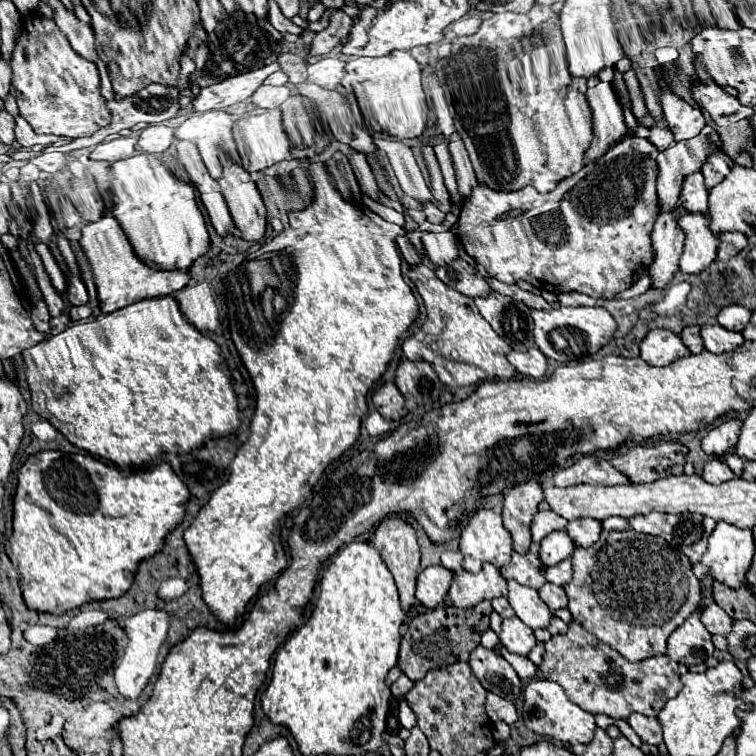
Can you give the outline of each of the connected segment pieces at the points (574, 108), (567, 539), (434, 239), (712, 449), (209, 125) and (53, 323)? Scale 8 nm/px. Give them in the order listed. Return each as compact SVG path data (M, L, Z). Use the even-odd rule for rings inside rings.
M534 3L532 9L528 13L494 13L490 19L484 19L478 33L474 35L466 35L466 37L456 37L452 41L452 53L450 57L440 61L442 73L444 73L444 85L446 85L446 93L448 93L448 103L450 103L450 113L454 117L454 125L456 125L456 133L462 137L466 151L470 155L470 161L474 165L476 177L480 183L484 183L490 189L498 189L498 191L518 191L524 185L532 185L536 187L536 191L540 193L548 193L552 189L556 189L556 185L578 173L584 167L584 155L590 147L592 141L592 119L590 119L590 105L586 101L586 81L584 79L576 79L570 75L568 71L568 63L566 63L566 53L562 47L562 33L560 33L560 23L558 23L558 13L552 11L550 5L538 5Z
M566 529L562 531L552 531L550 535L546 535L546 539L542 539L540 543L540 559L546 567L556 565L564 559L568 559L574 551L576 543L574 539L568 535Z
M452 231L424 233L422 243L434 265L450 265L458 257L458 241Z
M736 417L726 419L722 425L718 425L716 429L712 429L704 439L702 439L702 449L708 455L720 455L722 451L730 449L732 445L738 443L742 431L742 421Z
M226 111L194 113L176 129L176 139L188 139L198 145L200 155L214 179L222 177L220 139L228 137L232 137L232 115Z
M60 313L58 317L52 317L52 319L50 319L50 327L52 327L50 333L52 333L52 335L54 335L54 333L62 333L70 323L72 323L72 321L70 321L70 315Z

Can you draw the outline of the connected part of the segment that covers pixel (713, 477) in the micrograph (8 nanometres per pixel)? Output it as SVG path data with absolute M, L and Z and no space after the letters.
M710 459L706 465L704 465L704 473L702 473L702 479L706 483L712 483L712 485L720 485L724 481L730 481L734 477L734 473L728 469L728 465L720 459Z

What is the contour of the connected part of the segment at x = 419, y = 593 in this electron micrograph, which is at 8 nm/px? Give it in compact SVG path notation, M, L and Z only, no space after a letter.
M434 565L434 567L428 567L424 569L420 575L418 575L418 589L416 589L416 599L426 607L426 609L434 609L438 605L444 603L446 595L448 595L448 589L450 589L450 583L454 579L454 573L440 567L440 565Z

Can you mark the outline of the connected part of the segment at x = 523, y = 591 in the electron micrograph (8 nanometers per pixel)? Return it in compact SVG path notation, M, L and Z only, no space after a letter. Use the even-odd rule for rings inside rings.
M508 579L508 601L512 609L516 611L516 617L520 617L528 627L548 627L552 611L550 607L540 599L538 591L526 585L520 585L514 579Z

